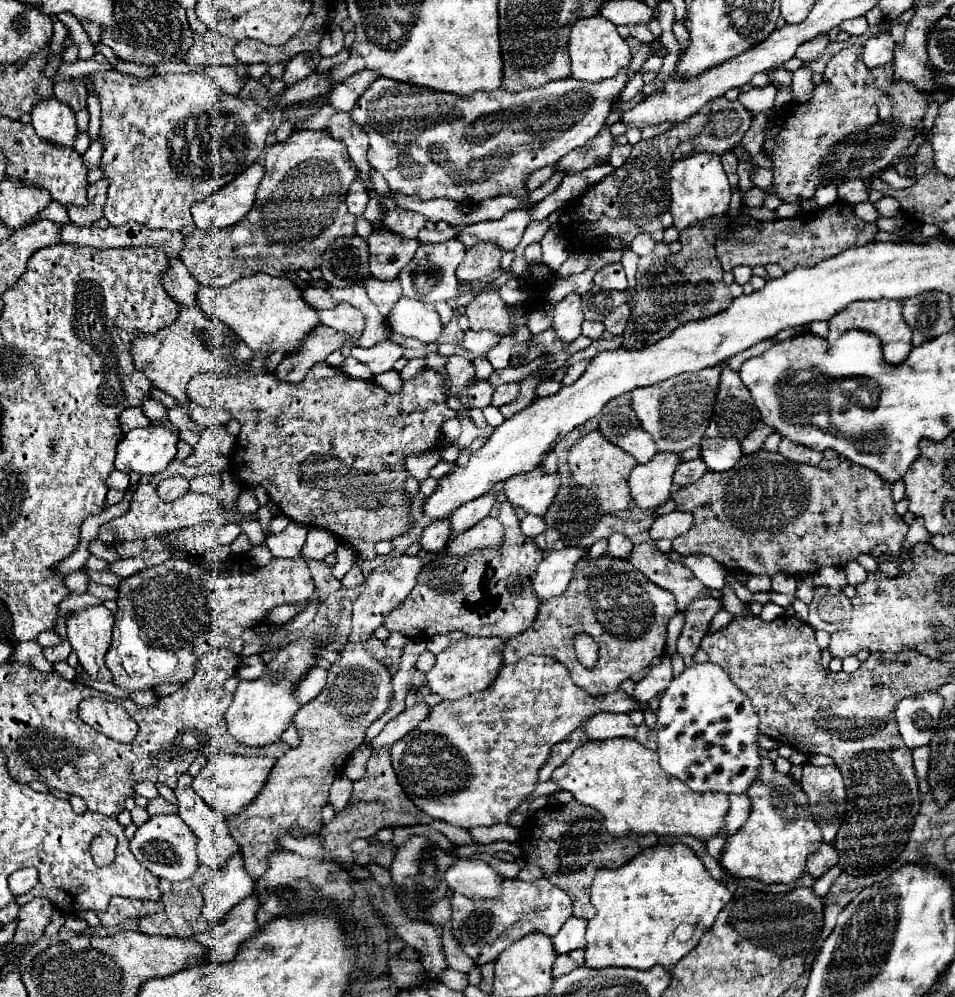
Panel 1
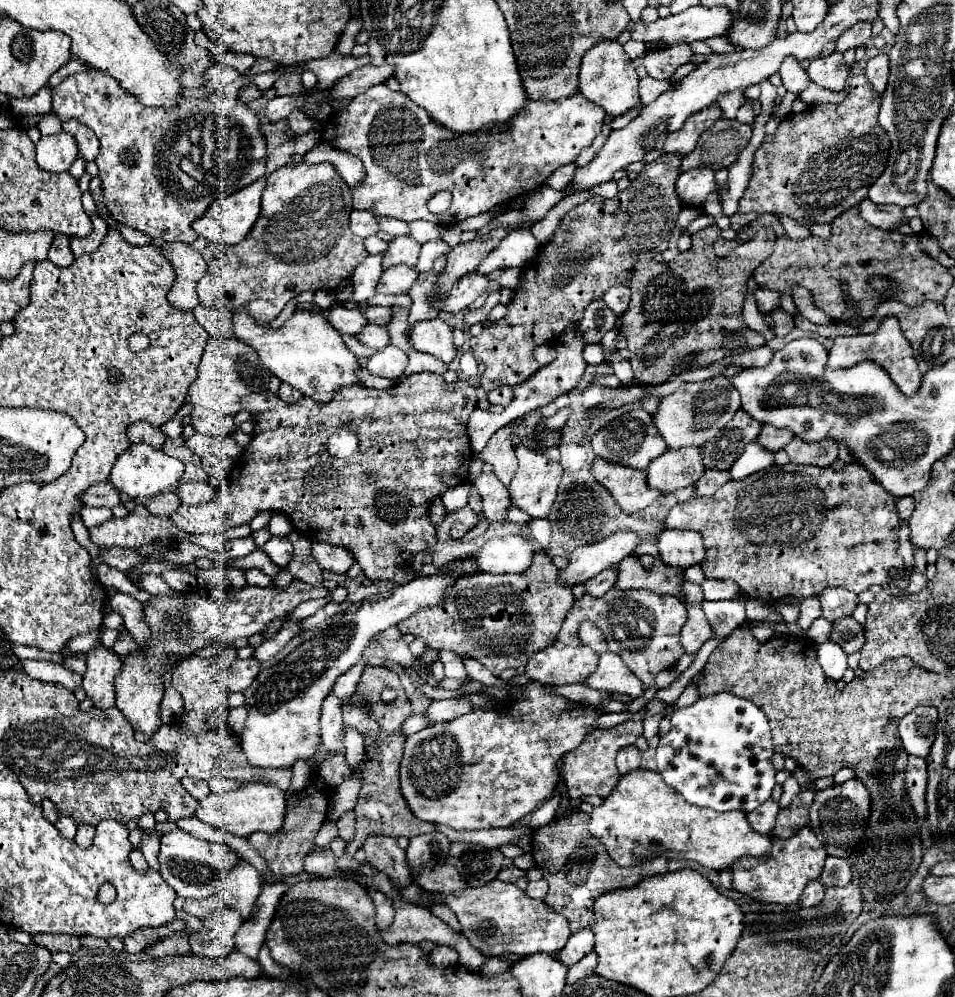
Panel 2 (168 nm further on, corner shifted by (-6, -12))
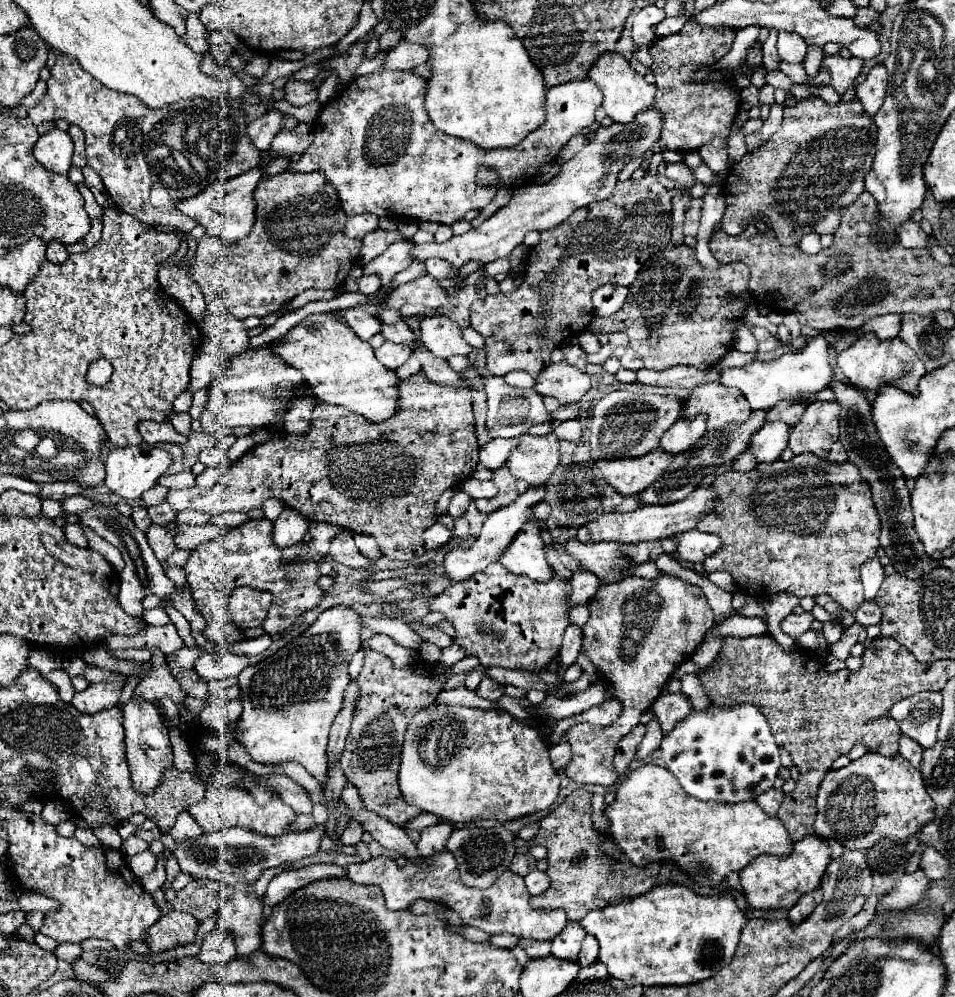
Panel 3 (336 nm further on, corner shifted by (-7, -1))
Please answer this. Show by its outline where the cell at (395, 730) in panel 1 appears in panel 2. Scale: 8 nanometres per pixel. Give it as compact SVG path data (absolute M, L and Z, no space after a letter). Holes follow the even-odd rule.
M451 698L451 700L433 702L427 710L427 716L429 716L431 724L437 724L437 722L449 722L463 714L471 714L475 710L477 710L477 706L473 706L471 702L467 702L463 698Z

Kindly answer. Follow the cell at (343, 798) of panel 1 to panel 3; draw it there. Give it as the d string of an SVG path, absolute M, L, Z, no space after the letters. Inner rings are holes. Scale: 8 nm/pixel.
M350 819L348 825L346 825L346 829L344 829L344 833L340 835L340 841L344 845L356 845L356 843L360 843L362 833L364 833L362 831L362 825L360 823L354 823L354 819Z

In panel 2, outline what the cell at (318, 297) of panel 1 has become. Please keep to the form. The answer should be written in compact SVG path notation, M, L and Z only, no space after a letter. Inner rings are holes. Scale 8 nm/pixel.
M333 306L331 310L331 326L339 332L349 332L349 334L359 334L361 328L367 324L367 318L357 312L357 310L347 310L343 306Z

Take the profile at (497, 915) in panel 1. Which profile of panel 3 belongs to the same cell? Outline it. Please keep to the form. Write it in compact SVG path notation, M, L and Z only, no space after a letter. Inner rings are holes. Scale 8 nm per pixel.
M450 851L434 853L432 859L434 859L434 863L428 871L428 869L416 869L416 865L412 865L412 863L398 867L394 863L394 859L390 859L390 857L374 857L370 861L350 865L348 877L354 883L378 885L384 893L386 907L390 911L404 911L416 899L442 901L442 905L460 913L462 923L478 927L478 929L486 931L488 935L510 933L516 937L526 937L526 939L536 939L536 941L552 941L568 923L566 911L562 911L562 909L534 911L528 903L530 893L526 891L524 879L520 875L514 875L512 871L504 871L488 889L476 889L476 887L466 887L462 883L457 863Z

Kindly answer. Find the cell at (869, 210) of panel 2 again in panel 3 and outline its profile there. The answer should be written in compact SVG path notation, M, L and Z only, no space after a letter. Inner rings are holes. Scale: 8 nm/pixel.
M906 219L906 223L902 223L902 227L898 227L898 241L904 247L926 247L928 245L924 229L914 219Z

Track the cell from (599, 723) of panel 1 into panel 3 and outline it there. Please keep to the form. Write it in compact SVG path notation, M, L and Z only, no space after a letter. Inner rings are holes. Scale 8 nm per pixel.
M638 725L634 727L634 731L630 731L628 735L624 735L616 747L616 757L614 757L614 767L620 775L626 773L630 761L636 757L636 751L638 751L638 745L644 737L644 725Z

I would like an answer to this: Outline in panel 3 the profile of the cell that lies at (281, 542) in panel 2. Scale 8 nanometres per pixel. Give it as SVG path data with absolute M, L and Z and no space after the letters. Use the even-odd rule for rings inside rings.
M286 507L274 521L274 545L278 549L292 547L304 539L308 531L308 519L298 511Z

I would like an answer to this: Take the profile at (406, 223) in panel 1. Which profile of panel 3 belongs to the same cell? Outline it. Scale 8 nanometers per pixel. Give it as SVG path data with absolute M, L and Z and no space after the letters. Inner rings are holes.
M400 239L392 243L384 253L364 265L364 275L380 275L382 285L388 285L396 273L410 267L410 263L414 261L412 249L414 243L410 239Z

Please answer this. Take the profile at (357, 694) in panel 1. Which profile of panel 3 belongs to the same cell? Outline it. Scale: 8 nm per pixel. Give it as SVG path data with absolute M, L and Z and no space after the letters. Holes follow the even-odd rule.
M298 813L298 815L296 815L296 819L294 819L294 823L292 823L290 827L292 827L292 831L308 831L308 829L312 829L314 825L316 825L316 823L314 823L312 815Z

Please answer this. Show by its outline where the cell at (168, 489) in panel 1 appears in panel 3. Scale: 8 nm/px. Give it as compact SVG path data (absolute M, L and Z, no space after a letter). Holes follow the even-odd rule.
M156 485L156 487L152 487L150 491L146 491L146 493L142 495L142 503L144 503L146 507L154 507L154 505L162 503L162 501L166 499L166 495L168 495L168 489L162 487L162 485Z

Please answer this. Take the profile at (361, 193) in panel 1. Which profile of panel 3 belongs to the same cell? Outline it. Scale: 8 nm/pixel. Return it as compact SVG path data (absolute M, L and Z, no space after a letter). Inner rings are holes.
M352 215L348 217L346 221L346 227L344 227L344 233L348 237L356 237L356 239L362 239L366 233L378 229L378 215Z

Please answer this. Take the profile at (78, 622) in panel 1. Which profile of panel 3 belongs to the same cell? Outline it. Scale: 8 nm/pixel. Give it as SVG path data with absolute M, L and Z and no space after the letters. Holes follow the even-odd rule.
M118 681L90 683L88 689L84 689L82 693L76 693L76 697L72 699L72 705L82 713L98 713L98 711L110 709L110 707L118 705L122 687L124 687L124 683L118 683Z

